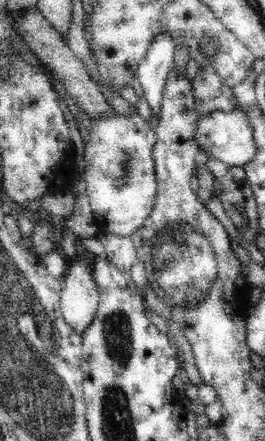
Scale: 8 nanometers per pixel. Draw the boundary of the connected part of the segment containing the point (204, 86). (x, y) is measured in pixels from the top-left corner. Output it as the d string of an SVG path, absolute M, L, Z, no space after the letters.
M212 64L205 65L193 79L193 98L199 118L215 111L231 112L238 109L233 89L225 86L214 69Z

